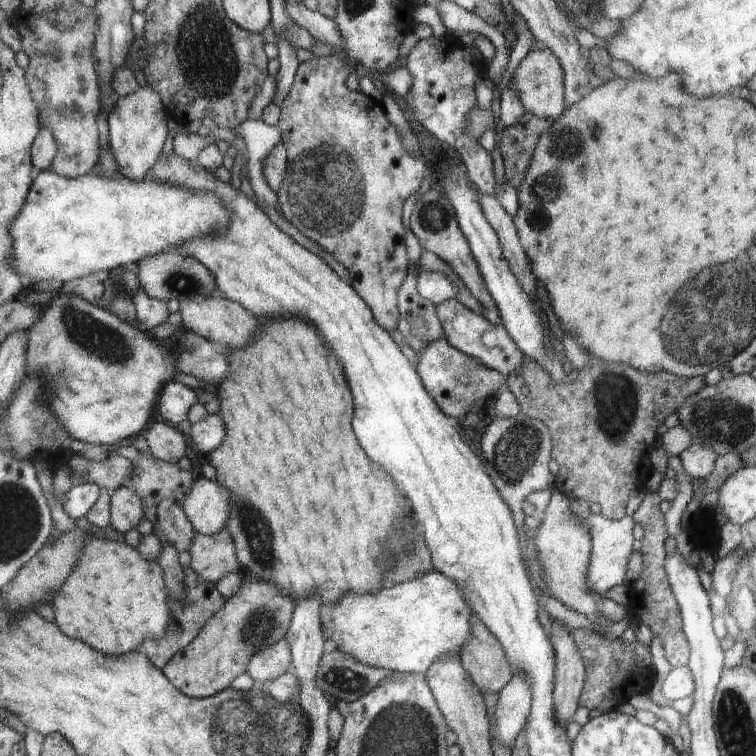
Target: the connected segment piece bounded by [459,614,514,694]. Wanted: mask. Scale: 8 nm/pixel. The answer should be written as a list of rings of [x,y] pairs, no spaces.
[[[476,614],[470,621],[472,637],[459,652],[462,666],[483,693],[500,693],[514,675],[505,649]]]

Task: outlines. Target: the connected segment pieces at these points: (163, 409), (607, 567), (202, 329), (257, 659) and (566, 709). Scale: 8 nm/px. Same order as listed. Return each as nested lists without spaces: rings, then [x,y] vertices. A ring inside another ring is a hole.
[[[166,381],[161,388],[157,414],[164,422],[178,426],[187,419],[190,406],[194,403],[198,401],[192,388],[179,382]]]
[[[591,512],[586,517],[586,521],[590,525],[590,534],[593,534],[593,556],[589,566],[588,583],[596,594],[604,597],[613,586],[622,585],[626,578],[628,560],[632,556],[632,551],[638,546],[632,535],[632,528],[636,522],[628,515],[614,520]]]
[[[210,295],[209,299],[186,299],[179,302],[178,312],[182,316],[181,327],[194,331],[202,338],[209,340],[226,352],[244,344],[256,330],[256,316],[250,314],[240,303],[228,300],[226,297]]]
[[[285,638],[262,647],[250,658],[246,673],[258,684],[280,677],[292,666],[292,651]]]
[[[552,620],[554,650],[556,651],[556,676],[554,677],[554,710],[562,725],[573,722],[572,716],[579,707],[579,698],[588,677],[588,667],[580,653],[573,633],[558,621]]]

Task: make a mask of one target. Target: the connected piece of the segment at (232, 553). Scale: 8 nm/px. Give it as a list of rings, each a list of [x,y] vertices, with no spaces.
[[[226,527],[212,536],[196,532],[193,541],[190,541],[190,546],[187,548],[187,553],[190,554],[190,568],[206,582],[216,584],[221,580],[222,576],[229,572],[243,572],[240,560],[237,558],[233,535],[230,534]]]

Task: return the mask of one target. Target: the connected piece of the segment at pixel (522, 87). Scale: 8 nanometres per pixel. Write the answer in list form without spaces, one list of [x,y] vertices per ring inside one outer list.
[[[547,48],[541,51],[534,49],[528,51],[526,57],[521,60],[514,77],[509,82],[518,100],[539,119],[553,120],[560,118],[566,107],[564,89],[564,71],[557,57]]]

